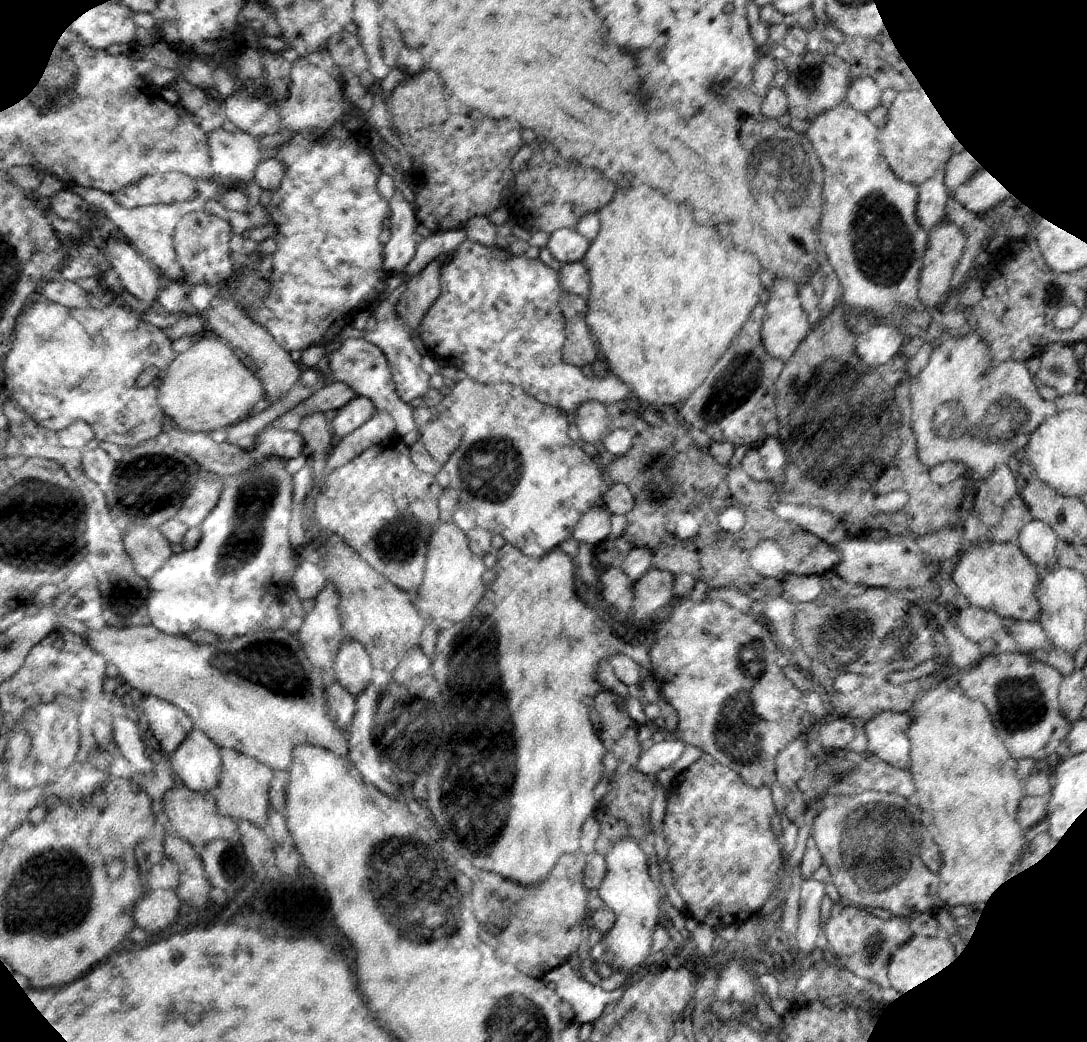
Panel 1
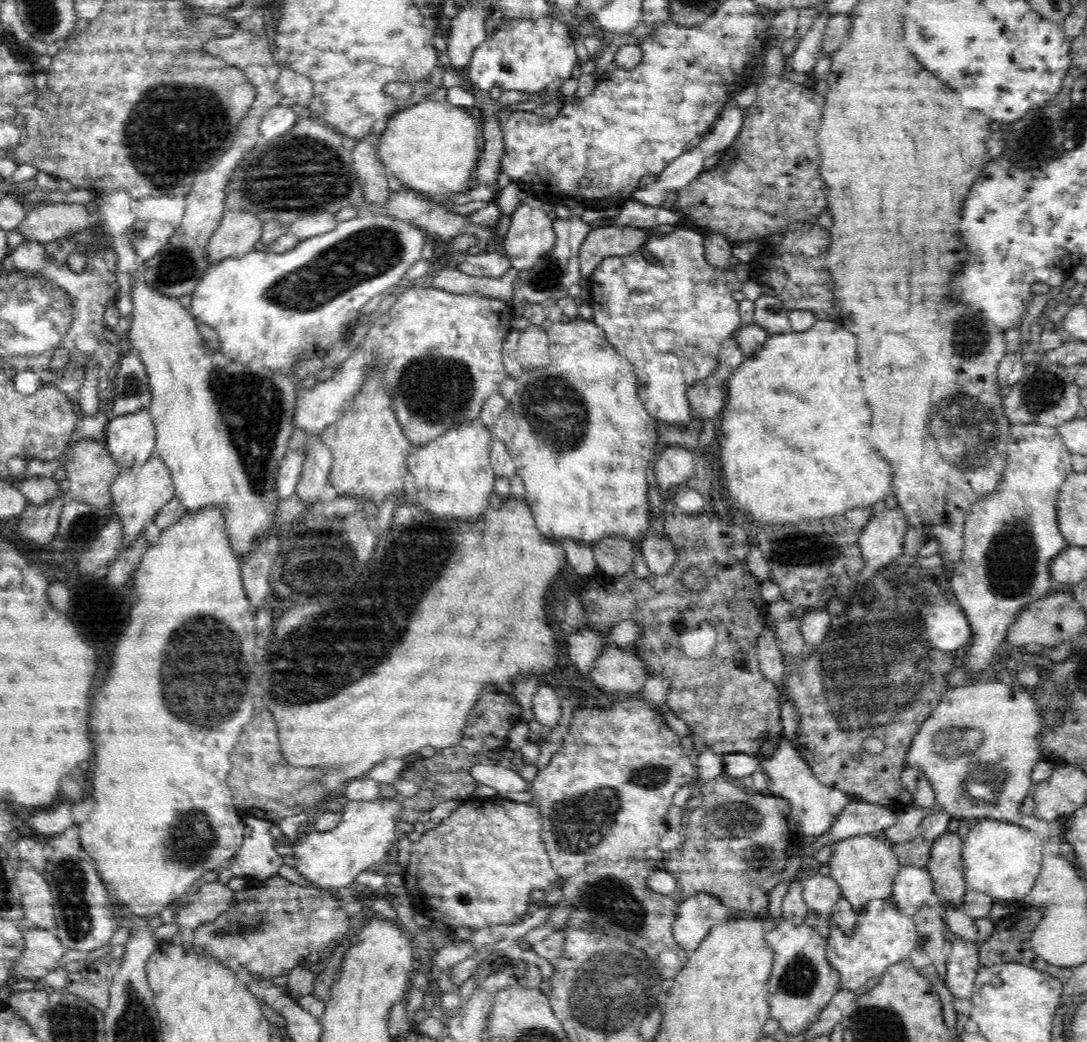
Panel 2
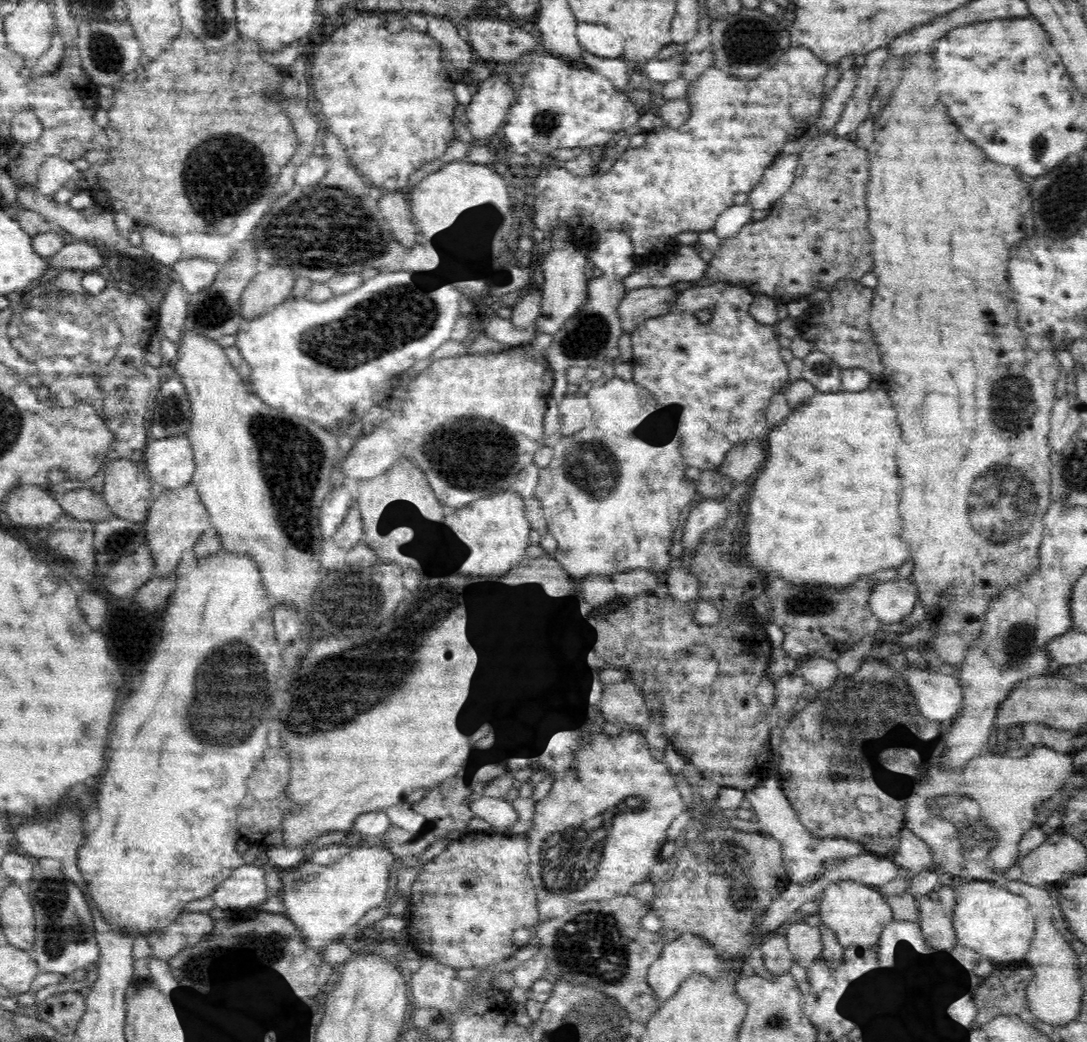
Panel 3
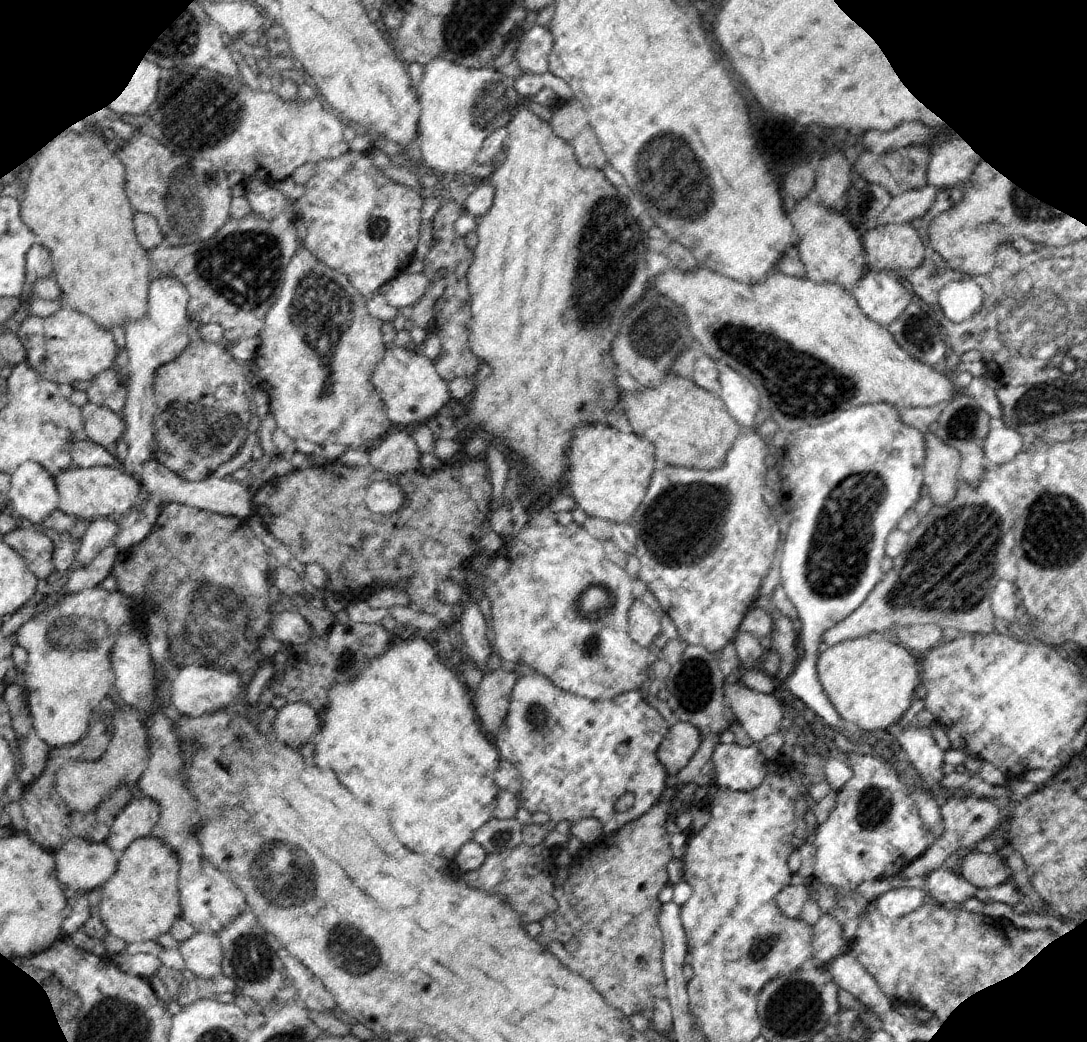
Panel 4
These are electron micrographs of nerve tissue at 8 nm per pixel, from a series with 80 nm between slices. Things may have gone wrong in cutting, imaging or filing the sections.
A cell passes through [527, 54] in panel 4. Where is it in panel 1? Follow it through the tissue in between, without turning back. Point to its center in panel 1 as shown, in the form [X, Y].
[588, 1002]

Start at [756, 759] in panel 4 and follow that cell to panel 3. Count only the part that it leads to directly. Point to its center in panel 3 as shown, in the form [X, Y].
[596, 329]

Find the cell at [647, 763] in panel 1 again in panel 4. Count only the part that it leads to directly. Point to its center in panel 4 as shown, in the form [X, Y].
[407, 289]

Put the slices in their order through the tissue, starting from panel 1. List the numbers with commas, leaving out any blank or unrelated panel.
1, 2, 3, 4

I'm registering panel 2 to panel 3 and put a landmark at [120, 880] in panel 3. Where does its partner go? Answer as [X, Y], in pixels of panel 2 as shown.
[130, 856]

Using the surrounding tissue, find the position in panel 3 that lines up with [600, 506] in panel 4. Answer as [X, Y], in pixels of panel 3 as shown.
[516, 528]

